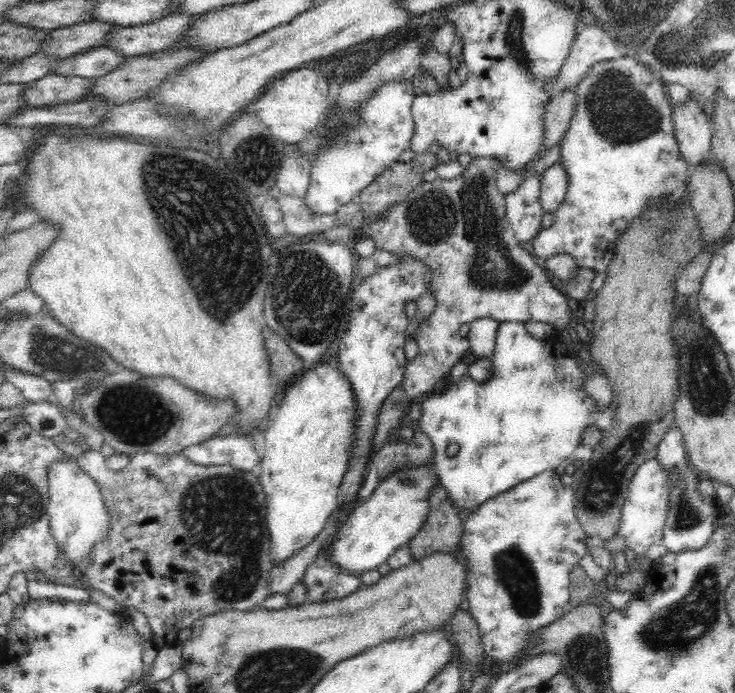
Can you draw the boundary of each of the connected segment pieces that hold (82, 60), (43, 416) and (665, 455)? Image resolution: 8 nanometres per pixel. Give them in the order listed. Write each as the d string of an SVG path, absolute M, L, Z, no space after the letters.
M109 47L94 48L67 59L60 59L53 72L62 76L97 79L121 67L125 63L125 58L122 53Z
M48 402L28 403L21 415L24 420L42 436L56 438L64 431L72 431L67 418L62 413L62 407Z
M674 425L659 443L655 457L666 472L669 486L669 506L664 524L662 524L662 544L668 553L700 550L710 540L718 519L716 504L705 499L699 492L698 472L691 466L684 447L680 429Z

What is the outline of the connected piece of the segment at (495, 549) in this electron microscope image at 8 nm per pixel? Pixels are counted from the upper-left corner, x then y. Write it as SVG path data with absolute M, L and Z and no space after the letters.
M552 470L542 472L538 476L534 476L531 480L522 482L504 493L500 493L484 502L474 510L468 520L463 522L462 536L460 538L460 552L464 558L466 565L466 591L465 591L465 605L468 611L473 615L479 627L480 645L482 645L482 654L489 658L492 663L501 664L512 660L520 650L524 650L528 644L538 644L538 639L534 637L534 632L548 626L551 622L561 617L569 608L568 598L570 594L570 574L576 566L579 566L580 560L586 554L586 547L584 546L587 538L585 530L580 525L576 517L575 510L575 491L574 487L565 486L560 482L559 476Z

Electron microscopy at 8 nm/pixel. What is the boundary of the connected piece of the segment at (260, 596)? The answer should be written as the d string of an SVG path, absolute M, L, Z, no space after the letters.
M86 449L76 455L76 464L100 488L112 516L109 537L104 542L107 550L94 552L83 580L124 608L133 606L143 612L158 651L172 648L179 641L180 630L202 617L226 609L251 611L272 596L270 582L275 563L271 561L267 501L256 475L230 466L196 465L181 452L134 454L121 473L108 468L107 458L100 451Z

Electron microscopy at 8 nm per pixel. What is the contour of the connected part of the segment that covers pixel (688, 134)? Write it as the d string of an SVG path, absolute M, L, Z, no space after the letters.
M693 98L684 106L674 105L672 118L680 156L695 167L712 163L711 123L701 105Z

